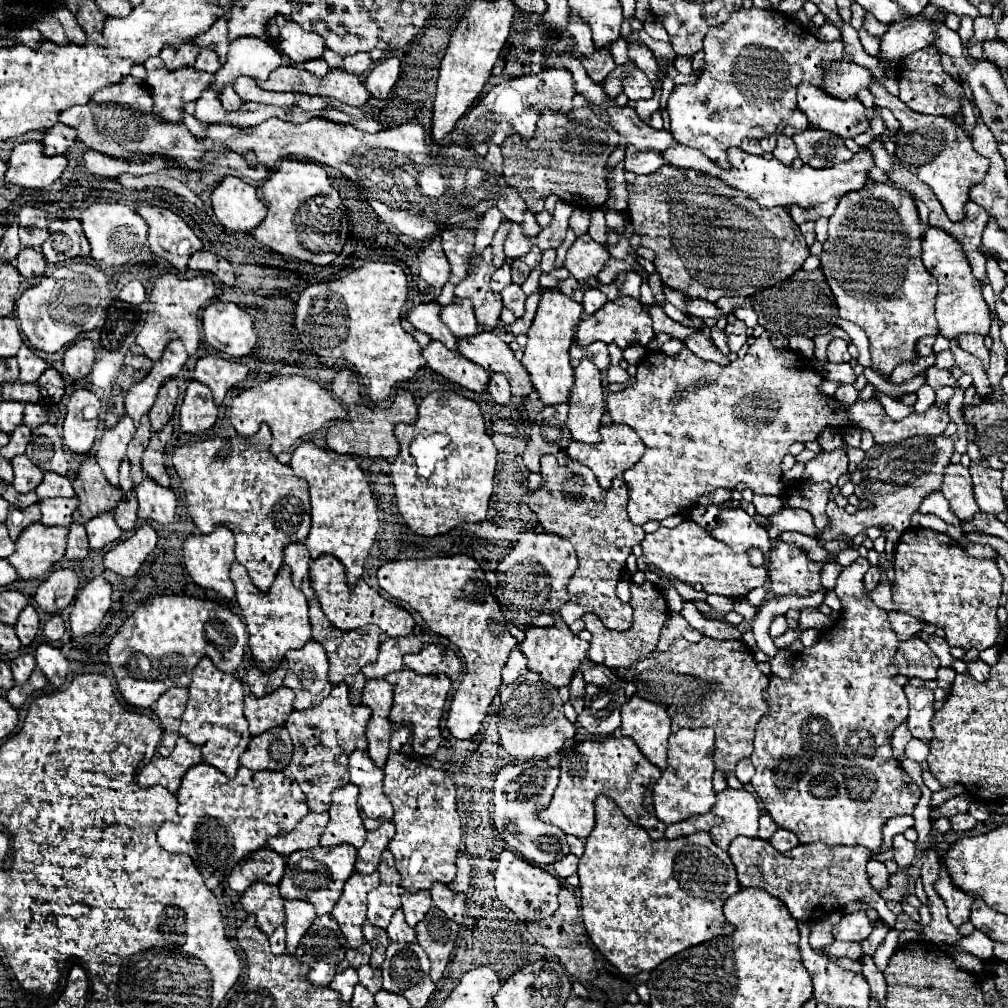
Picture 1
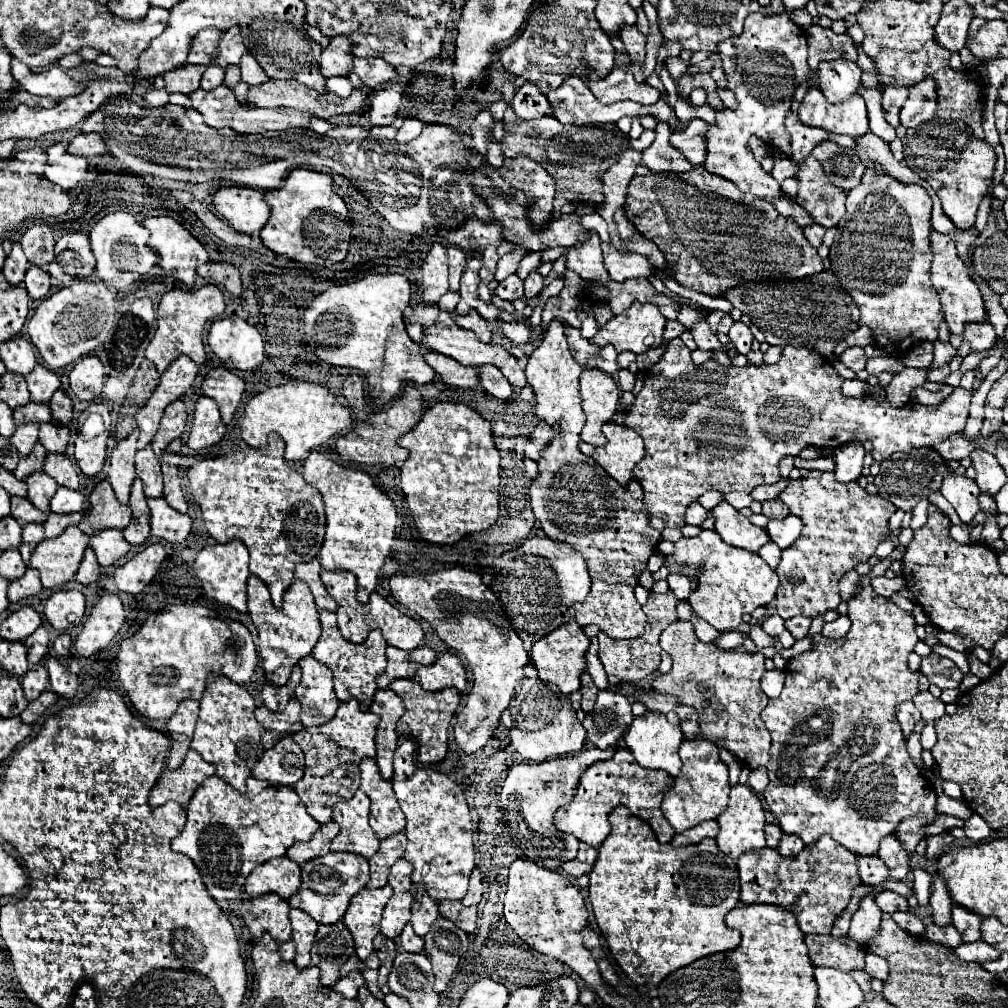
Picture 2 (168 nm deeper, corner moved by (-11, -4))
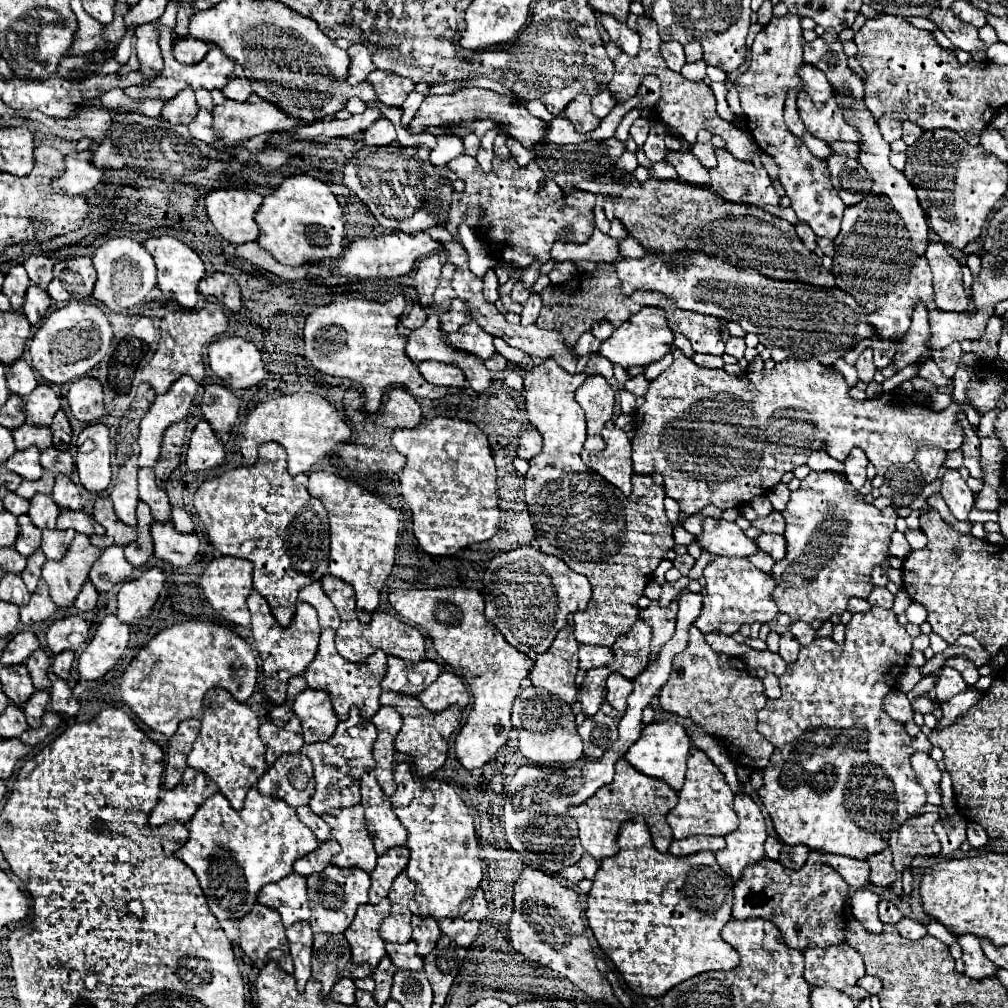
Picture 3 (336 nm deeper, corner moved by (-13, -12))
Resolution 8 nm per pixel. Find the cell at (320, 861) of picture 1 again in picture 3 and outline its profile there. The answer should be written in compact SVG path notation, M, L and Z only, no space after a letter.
M328 865L324 869L324 873L314 873L312 877L308 877L308 903L310 903L310 927L314 933L330 933L330 935L338 935L344 933L354 915L358 905L368 903L368 889L370 889L370 875L362 869L356 867L336 867L336 865Z

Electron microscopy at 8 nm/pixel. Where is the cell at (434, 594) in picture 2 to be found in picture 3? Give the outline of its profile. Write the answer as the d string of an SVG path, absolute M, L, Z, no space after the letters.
M440 587L440 589L410 589L392 591L390 605L406 621L418 623L434 641L438 655L456 669L470 685L474 705L466 723L456 735L456 757L466 769L482 767L508 741L510 709L520 693L520 681L528 677L532 659L504 639L496 625L484 617L484 599L476 589Z

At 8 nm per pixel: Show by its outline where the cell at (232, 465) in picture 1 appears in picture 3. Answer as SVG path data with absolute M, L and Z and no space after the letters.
M264 443L254 465L236 467L220 477L204 481L194 495L194 507L208 531L210 543L222 555L242 557L254 563L254 589L268 601L276 621L288 627L298 603L298 591L328 573L330 529L322 501L314 499L304 485L296 485L288 475L284 447L278 443Z

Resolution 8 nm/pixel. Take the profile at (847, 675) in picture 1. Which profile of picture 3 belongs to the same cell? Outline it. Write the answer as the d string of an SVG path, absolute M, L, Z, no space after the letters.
M872 607L866 613L852 615L842 645L828 637L814 639L800 649L798 659L780 677L782 697L770 699L758 713L758 731L774 745L772 761L762 771L764 787L758 795L786 845L806 845L814 851L868 859L884 851L890 833L926 805L926 791L916 781L910 755L912 751L932 749L932 743L924 733L910 739L904 725L884 713L884 695L896 689L910 651L912 637L898 623L898 615L890 609Z

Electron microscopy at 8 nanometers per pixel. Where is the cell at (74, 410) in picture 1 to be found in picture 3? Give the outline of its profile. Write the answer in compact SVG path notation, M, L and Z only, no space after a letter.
M92 423L88 425L80 435L78 441L94 439L96 453L78 453L76 467L80 483L90 493L100 493L110 485L110 435L108 427L104 423Z

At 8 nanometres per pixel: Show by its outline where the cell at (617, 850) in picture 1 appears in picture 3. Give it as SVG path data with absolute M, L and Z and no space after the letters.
M626 821L618 833L618 845L620 851L614 857L602 859L592 879L586 917L598 945L612 959L628 987L638 995L662 997L668 989L692 975L712 969L734 969L740 957L720 937L720 929L732 919L734 879L716 865L714 853L700 851L688 857L658 853L644 821Z

